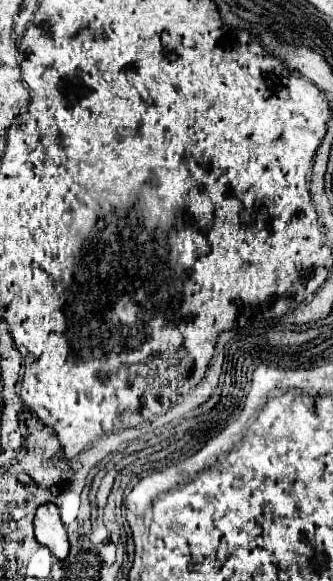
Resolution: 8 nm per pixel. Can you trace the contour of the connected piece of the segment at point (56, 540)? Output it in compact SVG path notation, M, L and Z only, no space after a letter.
M44 504L36 512L34 520L36 540L44 544L58 560L66 560L70 552L70 542L66 534L66 526L60 520L60 512L54 504Z

